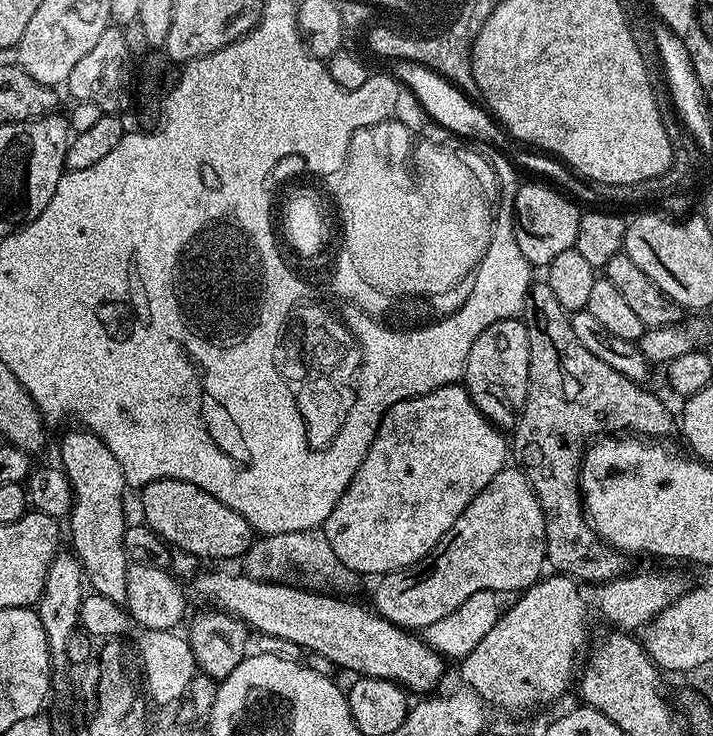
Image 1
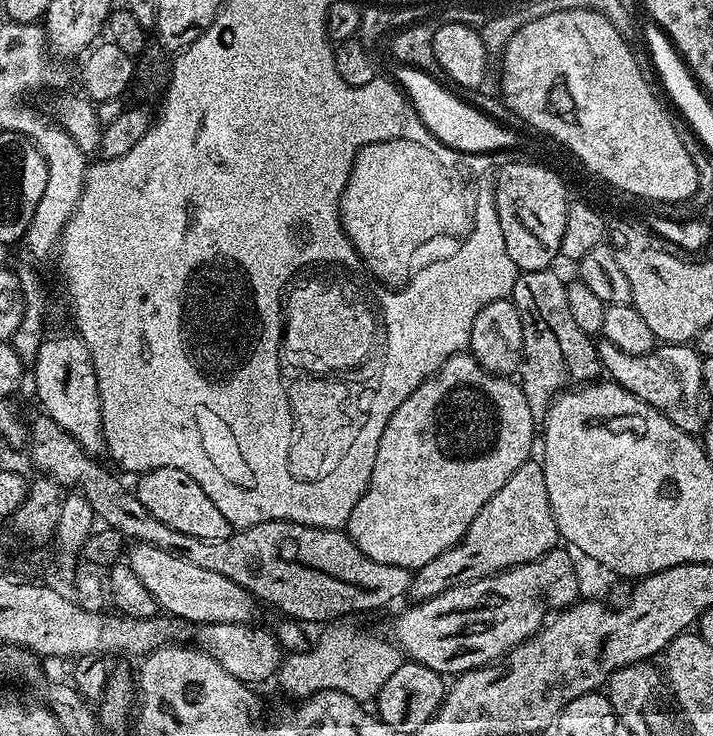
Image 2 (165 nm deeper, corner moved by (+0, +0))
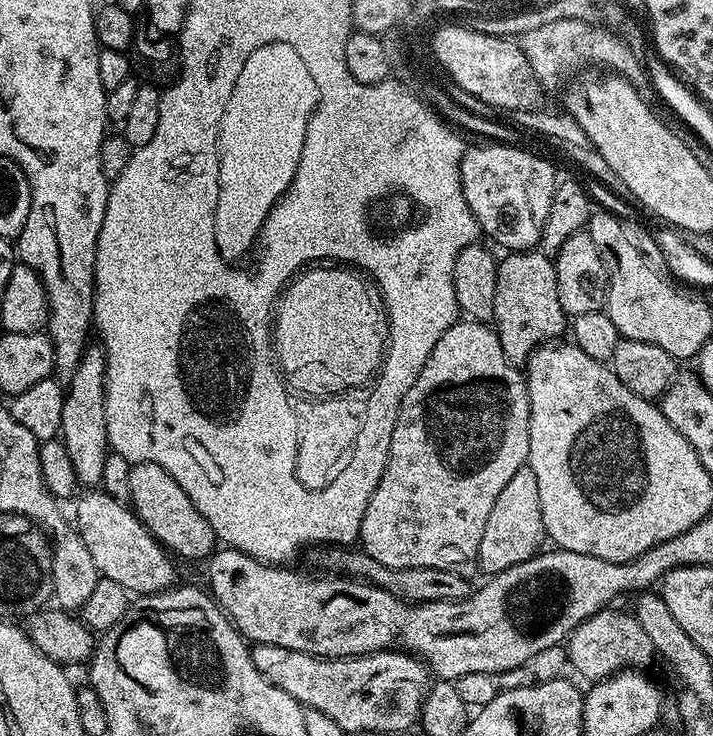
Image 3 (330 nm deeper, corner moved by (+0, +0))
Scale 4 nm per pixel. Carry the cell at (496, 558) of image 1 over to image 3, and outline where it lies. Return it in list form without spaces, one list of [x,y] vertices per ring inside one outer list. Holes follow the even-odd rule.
[[[524,465],[506,484],[505,489],[498,496],[498,502],[494,502],[494,510],[490,510],[490,518],[486,518],[486,530],[482,530],[478,568],[488,572],[484,574],[501,572],[518,562],[526,561],[537,555],[545,540],[541,503],[538,497],[538,482],[534,478],[532,468]]]

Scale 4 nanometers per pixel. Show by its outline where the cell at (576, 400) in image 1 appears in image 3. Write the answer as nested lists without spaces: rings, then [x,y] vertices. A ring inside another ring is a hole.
[[[539,250],[509,251],[497,263],[497,285],[494,287],[493,314],[496,337],[500,339],[502,350],[510,363],[524,366],[528,363],[529,356],[536,351],[537,347],[545,342],[555,341],[563,337],[566,332],[566,313],[562,310],[562,302],[558,298],[556,289],[556,265],[553,257],[544,255]]]

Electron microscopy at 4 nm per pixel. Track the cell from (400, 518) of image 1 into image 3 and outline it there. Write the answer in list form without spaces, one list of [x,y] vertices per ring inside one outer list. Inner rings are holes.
[[[457,319],[456,323],[445,330],[442,338],[438,338],[434,350],[430,350],[430,358],[426,358],[426,366],[422,366],[421,372],[418,373],[414,386],[410,386],[410,390],[406,390],[406,398],[402,398],[398,422],[394,422],[394,438],[390,438],[386,470],[366,506],[366,514],[362,514],[359,543],[364,552],[370,554],[374,562],[382,562],[382,566],[387,568],[429,568],[460,572],[467,564],[475,565],[480,558],[482,530],[486,530],[486,518],[490,518],[490,510],[494,510],[494,502],[498,502],[498,496],[506,484],[514,478],[520,467],[527,465],[529,450],[530,406],[525,373],[506,358],[500,339],[496,337],[495,327],[476,319]]]

